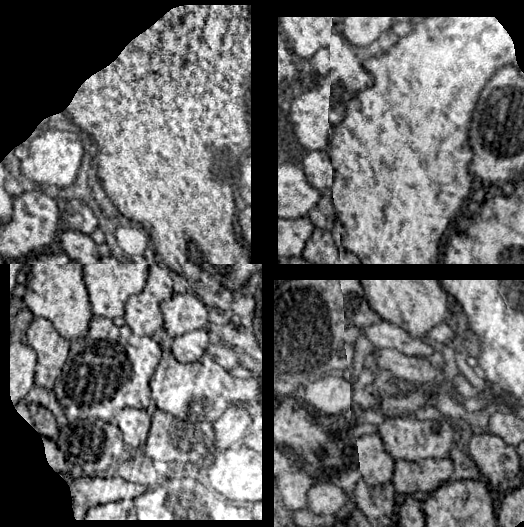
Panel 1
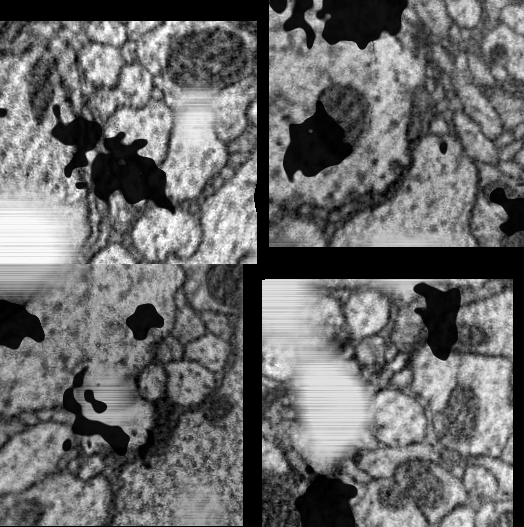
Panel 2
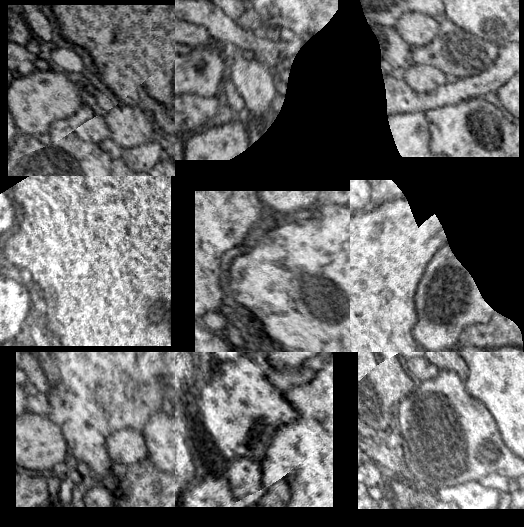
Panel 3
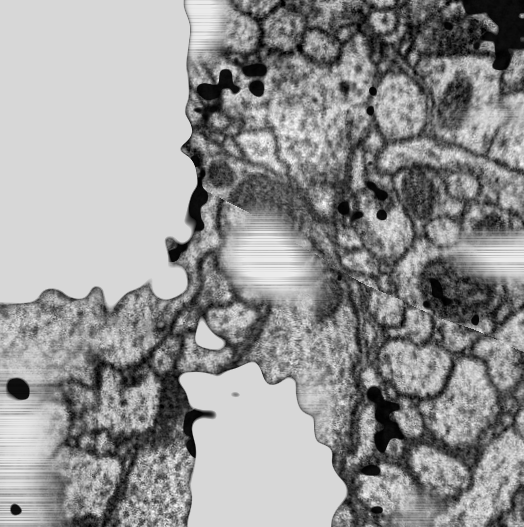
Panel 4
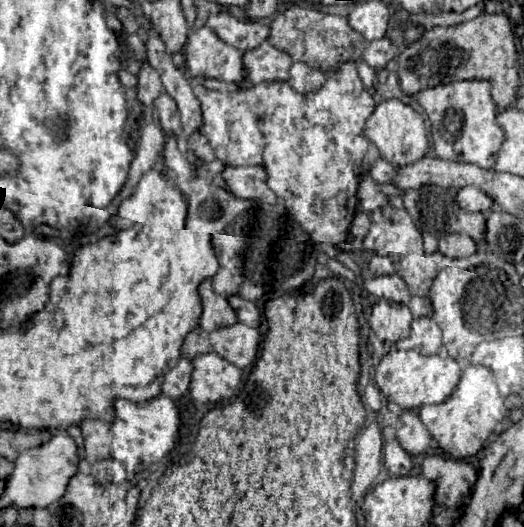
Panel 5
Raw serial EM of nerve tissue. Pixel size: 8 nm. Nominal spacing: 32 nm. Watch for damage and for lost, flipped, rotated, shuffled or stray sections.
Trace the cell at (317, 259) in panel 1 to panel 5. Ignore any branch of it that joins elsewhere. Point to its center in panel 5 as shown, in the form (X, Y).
(217, 313)

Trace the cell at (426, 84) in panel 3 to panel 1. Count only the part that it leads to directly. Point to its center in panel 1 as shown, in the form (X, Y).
(139, 469)

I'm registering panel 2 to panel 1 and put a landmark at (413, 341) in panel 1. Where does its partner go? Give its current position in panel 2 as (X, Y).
(465, 132)

